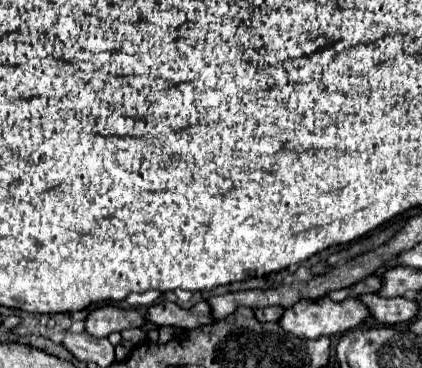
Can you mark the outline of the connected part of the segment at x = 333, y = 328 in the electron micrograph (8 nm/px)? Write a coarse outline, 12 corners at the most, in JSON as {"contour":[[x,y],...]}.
{"contour":[[299,300],[279,324],[301,338],[345,334],[369,316],[357,300]]}

